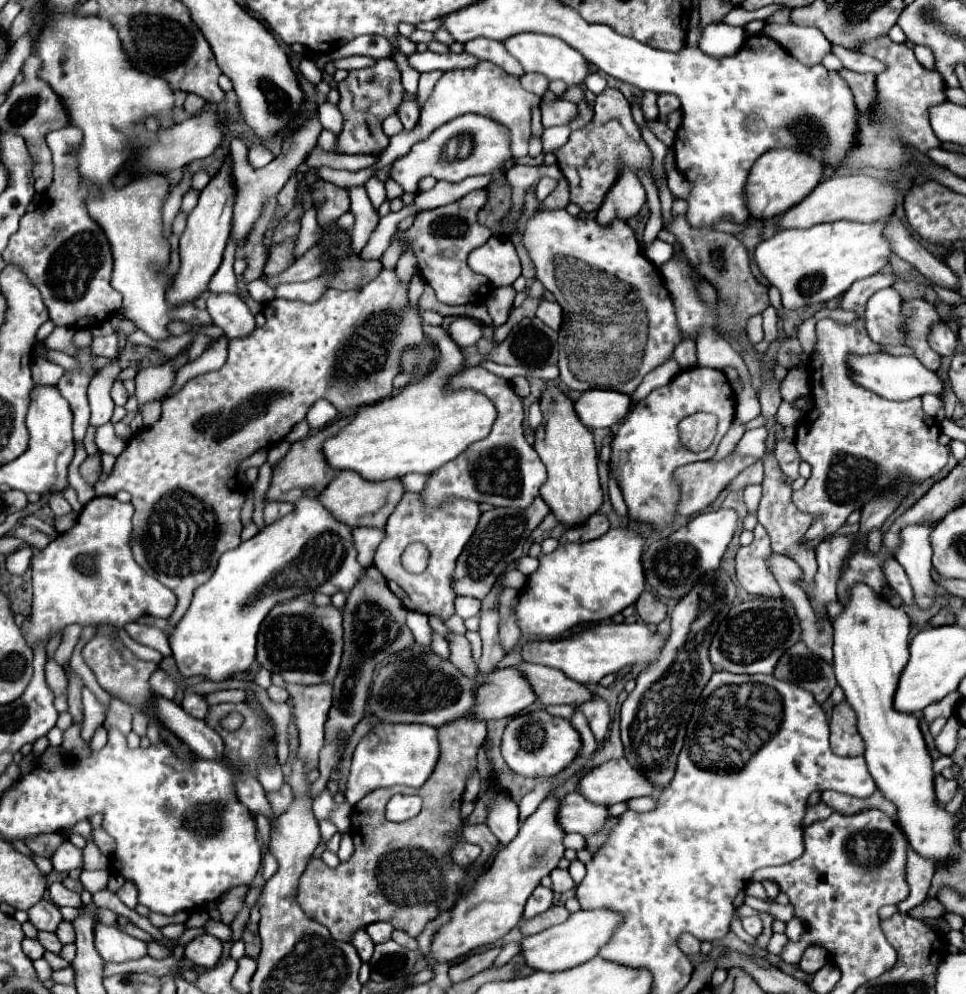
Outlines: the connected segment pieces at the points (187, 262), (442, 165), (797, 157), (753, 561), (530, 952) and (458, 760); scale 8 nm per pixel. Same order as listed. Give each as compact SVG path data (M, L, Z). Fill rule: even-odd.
M228 153L220 171L212 177L212 181L202 189L198 205L188 215L186 231L180 237L180 271L172 279L172 287L168 289L168 301L170 303L186 303L194 301L202 291L208 289L208 283L212 275L218 271L222 263L222 253L230 237L232 229L232 209L236 201L236 187L230 185L232 177L232 155Z
M470 113L444 123L428 139L418 141L408 155L394 161L390 175L404 191L410 193L418 193L418 181L426 175L450 183L462 181L470 175L492 175L494 183L504 184L506 177L502 173L502 165L508 159L512 159L510 131L484 115Z
M770 149L770 153L764 153L754 163L746 183L746 197L750 197L750 215L758 219L770 219L798 205L814 189L814 185L820 183L822 171L822 161L814 161L810 153L798 153L798 149Z
M762 525L754 529L754 541L748 547L740 547L736 553L738 585L752 595L782 597L774 575L766 567L766 557L770 553L770 537Z
M590 909L590 911L578 911L572 913L570 919L562 925L554 925L552 929L546 929L538 935L524 937L522 939L522 953L526 957L526 963L540 971L564 971L572 965L586 963L588 959L596 957L602 945L610 941L614 935L614 929L622 925L622 913L612 909Z
M462 717L448 725L440 725L440 759L434 773L420 789L378 789L368 793L354 807L350 817L350 835L354 839L350 861L334 869L322 859L312 859L308 863L298 887L302 911L328 927L334 939L350 941L354 931L376 921L388 921L410 937L418 937L428 921L452 909L468 871L450 861L450 847L456 841L448 839L448 833L458 833L462 827L462 793L466 777L476 769L476 753L484 739L486 721L476 717ZM394 793L414 793L422 797L422 811L404 823L388 821L384 817L384 807Z

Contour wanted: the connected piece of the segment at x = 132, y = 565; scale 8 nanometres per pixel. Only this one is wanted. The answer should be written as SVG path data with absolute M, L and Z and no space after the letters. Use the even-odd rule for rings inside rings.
M94 497L86 503L78 523L52 541L32 559L34 605L26 633L28 647L48 643L52 633L72 623L98 625L112 623L124 627L140 617L168 619L176 607L176 595L156 577L150 577L132 557L132 503L120 503L116 497Z

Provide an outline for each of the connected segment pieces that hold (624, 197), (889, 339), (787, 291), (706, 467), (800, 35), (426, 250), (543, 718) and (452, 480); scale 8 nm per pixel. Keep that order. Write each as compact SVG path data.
M624 171L606 195L602 209L596 213L596 221L600 225L610 225L612 221L628 221L636 217L646 203L646 191L642 183L638 183L638 177L632 171Z
M880 289L866 303L866 331L874 343L898 345L904 339L904 317L900 313L902 297L896 289Z
M886 219L874 223L834 221L808 229L784 229L756 247L756 261L770 285L778 287L782 305L798 309L840 297L854 281L880 273L890 263L890 243L884 237Z
M730 453L722 461L698 461L682 465L676 471L682 493L678 513L692 517L704 511L720 495L720 491L754 461L758 459Z
M772 23L770 27L764 27L762 33L770 35L774 41L786 47L792 56L802 61L804 65L818 65L822 62L822 57L830 53L830 47L832 47L830 41L816 27Z
M478 189L468 193L466 197L436 207L432 211L424 211L414 219L414 225L408 229L410 249L414 249L420 261L420 273L436 291L436 297L446 305L464 305L464 303L484 303L490 293L488 277L474 273L466 259L468 253L480 245L484 245L494 231L478 223L478 211L486 205L488 193L486 189Z
M532 709L508 721L502 735L502 757L520 775L526 777L552 777L566 769L582 747L580 733L562 717L548 715L544 709Z
M484 367L464 369L460 375L452 379L450 385L454 385L450 389L470 387L484 393L494 403L498 419L486 439L472 443L460 457L452 459L450 463L442 465L432 473L430 481L422 491L426 505L436 507L446 497L464 497L478 503L490 503L494 507L514 507L514 509L530 507L532 501L540 495L540 487L546 483L546 467L540 461L538 453L528 445L528 441L524 441L522 399L514 393L512 385L508 387L506 379L486 371Z

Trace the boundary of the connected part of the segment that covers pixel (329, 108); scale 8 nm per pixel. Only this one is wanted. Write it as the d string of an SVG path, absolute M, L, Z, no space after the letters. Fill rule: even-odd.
M322 103L320 107L318 107L318 117L320 117L320 123L326 127L326 129L330 129L330 131L334 131L334 133L340 133L342 131L342 113L338 111L338 107L336 105L332 105L332 103Z

